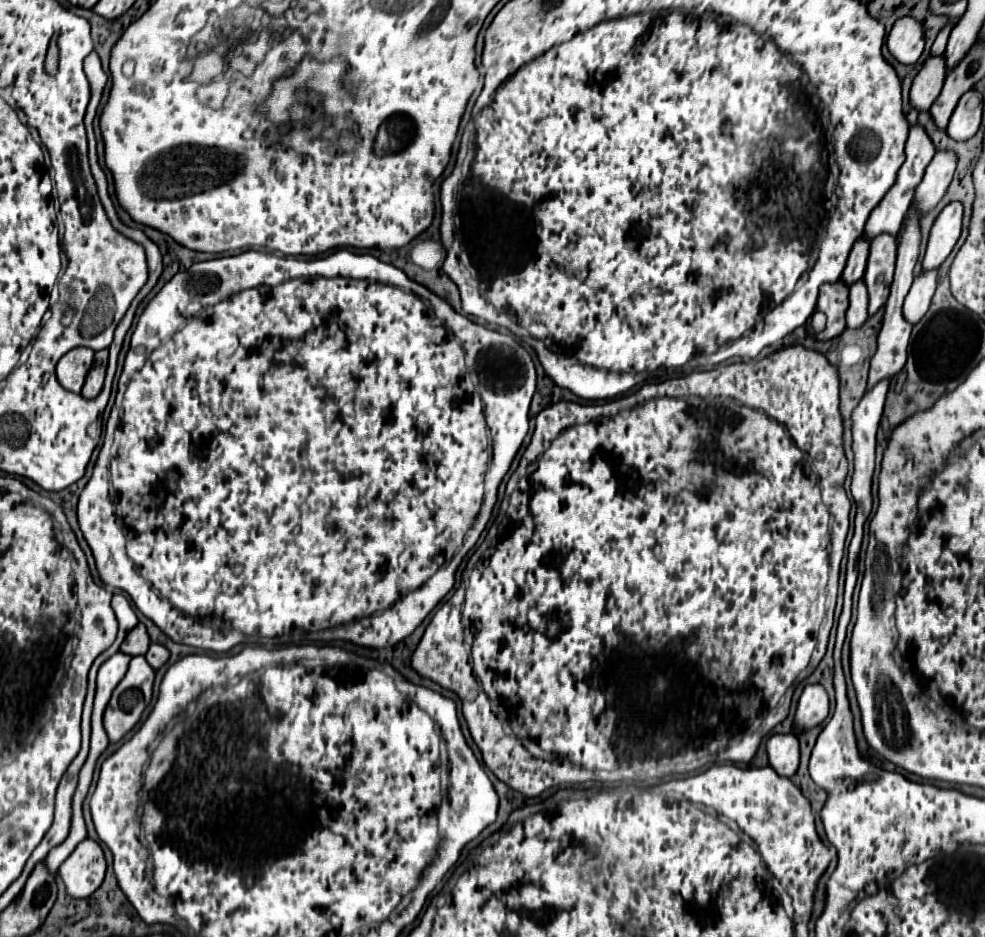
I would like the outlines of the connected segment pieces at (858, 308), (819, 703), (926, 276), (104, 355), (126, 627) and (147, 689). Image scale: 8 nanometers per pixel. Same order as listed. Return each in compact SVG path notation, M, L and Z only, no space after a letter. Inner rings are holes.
M862 281L850 287L850 307L846 311L846 327L858 329L868 319L868 301L866 301L866 285Z
M806 685L800 695L792 727L804 733L804 731L820 725L826 719L826 715L828 715L828 695L826 695L824 687Z
M928 269L918 277L914 277L912 289L908 291L904 301L904 317L910 323L918 323L926 315L932 295L936 291L936 279L938 279L938 269Z
M102 349L94 355L92 369L86 377L86 383L82 387L82 397L84 399L94 399L102 391L104 385L104 375L106 375L106 365L108 365L108 349Z
M114 595L114 597L112 597L112 609L114 609L116 617L118 617L120 631L118 631L118 639L116 639L116 643L108 649L108 653L116 653L116 651L118 651L118 645L124 641L126 633L128 633L130 629L134 629L136 623L138 623L138 617L136 617L134 609L132 609L130 601L128 601L124 595Z
M142 655L132 657L128 673L114 689L112 699L104 711L104 729L110 743L120 741L140 721L142 711L152 699L152 685L154 669Z

